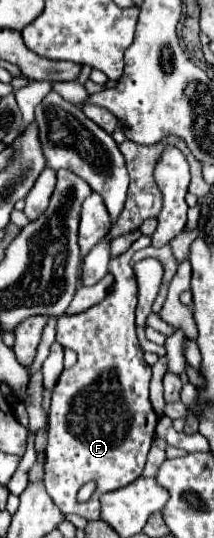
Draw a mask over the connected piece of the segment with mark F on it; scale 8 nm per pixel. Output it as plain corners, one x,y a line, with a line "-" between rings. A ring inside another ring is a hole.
118,255
118,257
112,257
110,265
108,265
108,273
114,277
114,283
112,283
112,291
100,301
96,303
94,307
90,307
88,311
84,313
78,313
78,315
62,315
58,319
58,335
56,335
56,341
62,345
62,347
68,347
72,351
76,351
78,355
78,361
74,367
70,369
64,369
56,387
54,387
54,393
52,393
52,403
50,403
50,415
48,415
48,447
46,447
46,463
44,463
44,485
46,485
46,491
48,495
52,497
52,501
60,507
62,513
76,513
88,521
96,521
100,519
100,495
106,493
106,491
114,491
114,489
120,489
120,487
126,487
128,483
136,481
144,469
144,463
146,463
146,455
150,451
150,445
154,441
154,429
156,429
156,423
158,423
158,417
152,409
152,403
150,403
150,397
148,397
148,383
146,387
142,385
142,381
150,379
150,367
146,365
144,361
144,351
136,339
136,323
135,323
135,310
136,310
136,297
138,297
138,287
136,287
136,277
132,267
130,267
130,257
124,257
124,255
-
78,373
84,373
84,379
80,379
80,385
76,381
76,375
-
86,377
92,377
92,385
86,385
82,387
82,381
86,381
-
88,481
96,481
98,487
96,487
96,501
86,501
86,503
78,503
76,501
76,493
78,489
88,483

